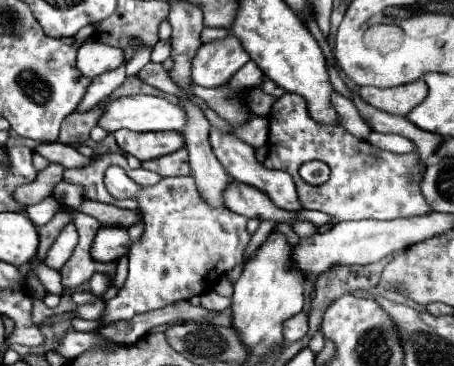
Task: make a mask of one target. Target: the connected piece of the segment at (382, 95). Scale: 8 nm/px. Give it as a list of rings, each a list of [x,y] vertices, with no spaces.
[[[415,80],[409,84],[395,86],[395,88],[363,86],[359,90],[359,96],[377,110],[407,116],[409,110],[427,96],[427,84],[425,84],[425,80]]]

